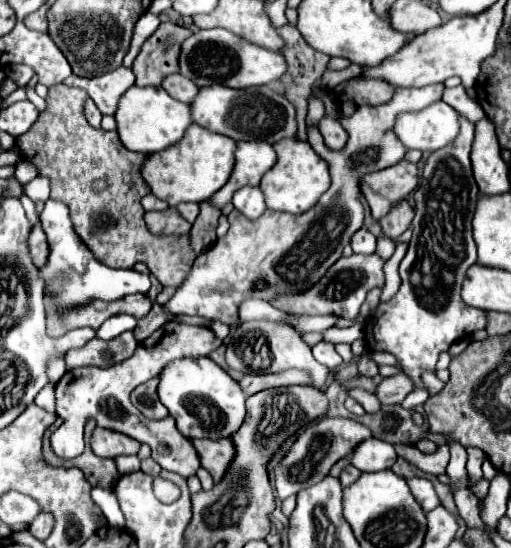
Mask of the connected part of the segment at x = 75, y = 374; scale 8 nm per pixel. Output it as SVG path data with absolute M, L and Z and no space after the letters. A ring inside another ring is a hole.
M166 322L150 338L140 342L136 354L128 360L112 364L108 368L88 366L88 368L70 370L56 384L56 414L64 420L64 424L50 438L54 454L63 459L72 459L82 454L85 448L83 445L84 424L88 418L96 418L98 426L122 432L142 444L148 444L152 448L152 458L164 470L176 472L184 478L194 476L200 468L200 456L196 454L196 448L192 446L192 442L184 434L180 434L180 430L176 428L176 420L144 418L144 414L140 414L140 410L136 410L134 404L130 402L130 392L134 390L134 384L140 384L140 380L146 382L144 378L156 378L160 370L168 366L168 362L174 362L178 358L208 356L220 344L222 344L220 338L216 338L216 334L206 326Z

